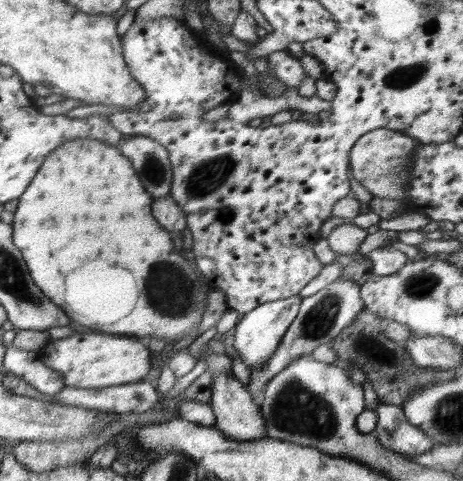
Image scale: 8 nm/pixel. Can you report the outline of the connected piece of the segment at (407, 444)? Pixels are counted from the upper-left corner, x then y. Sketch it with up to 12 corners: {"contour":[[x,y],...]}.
{"contour":[[400,405],[375,409],[377,441],[400,454],[434,448],[426,431],[405,420]]}

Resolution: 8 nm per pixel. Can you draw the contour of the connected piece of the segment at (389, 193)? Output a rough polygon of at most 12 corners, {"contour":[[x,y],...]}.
{"contour":[[377,128],[350,150],[352,176],[373,197],[406,196],[422,143]]}

